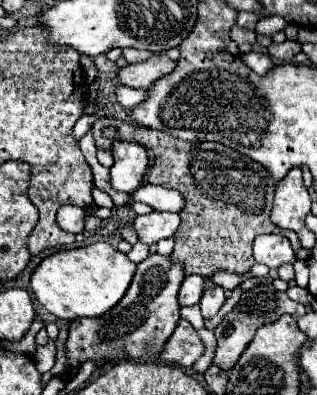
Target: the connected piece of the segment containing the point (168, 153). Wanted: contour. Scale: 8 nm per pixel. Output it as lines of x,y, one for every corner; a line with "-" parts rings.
111,116
99,118
93,124
93,138
99,150
112,149
112,140
101,136
101,130
109,124
119,130
121,140
137,142
147,148
149,156
153,158
153,166
149,166
147,174
149,184
171,188
183,194
185,208
179,212
181,232
173,236
175,248
171,252
171,260
183,264
185,274
213,276
219,270
247,274
249,268
255,264
251,246
255,236
259,234
285,234
293,246
293,252
301,250
295,232
281,230
269,220
269,212
273,206
273,190
277,182
261,164
217,142
191,142
187,148
181,148
177,144
179,140
165,132
135,126

